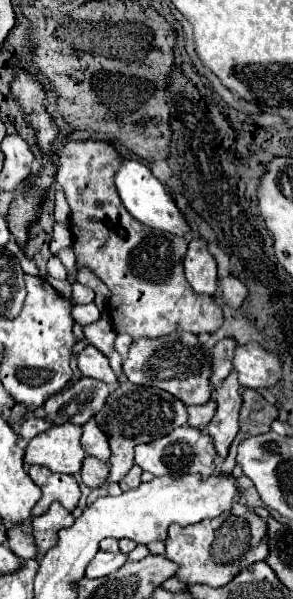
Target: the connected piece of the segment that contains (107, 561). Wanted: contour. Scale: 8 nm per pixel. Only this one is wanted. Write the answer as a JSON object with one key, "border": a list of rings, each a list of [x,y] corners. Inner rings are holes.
{"border":[[[98,552],[88,568],[86,568],[86,576],[88,578],[102,578],[102,576],[110,576],[112,572],[116,572],[122,564],[126,562],[126,554],[118,552],[118,554],[108,554],[108,552]]]}

